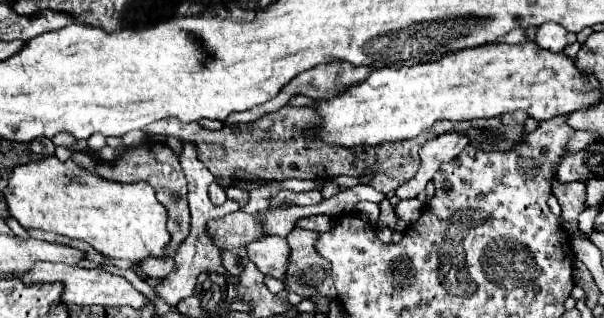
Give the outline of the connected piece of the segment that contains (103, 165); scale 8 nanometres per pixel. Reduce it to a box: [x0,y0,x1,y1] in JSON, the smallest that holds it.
[71,142,189,258]

